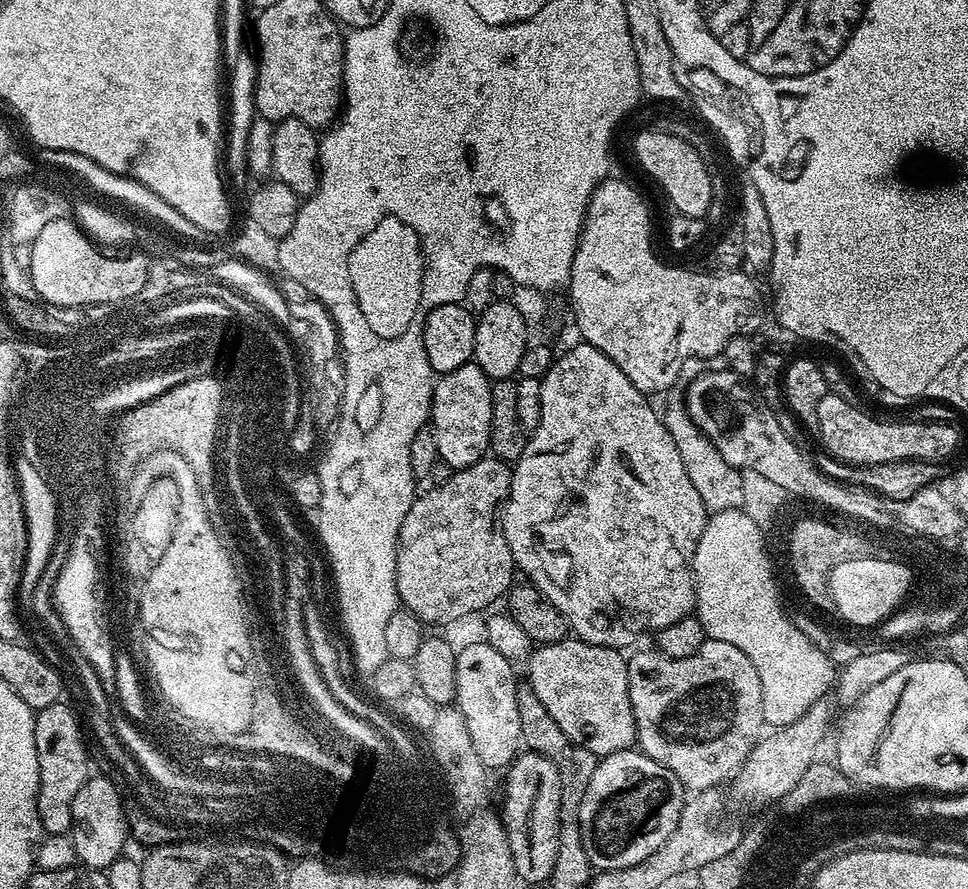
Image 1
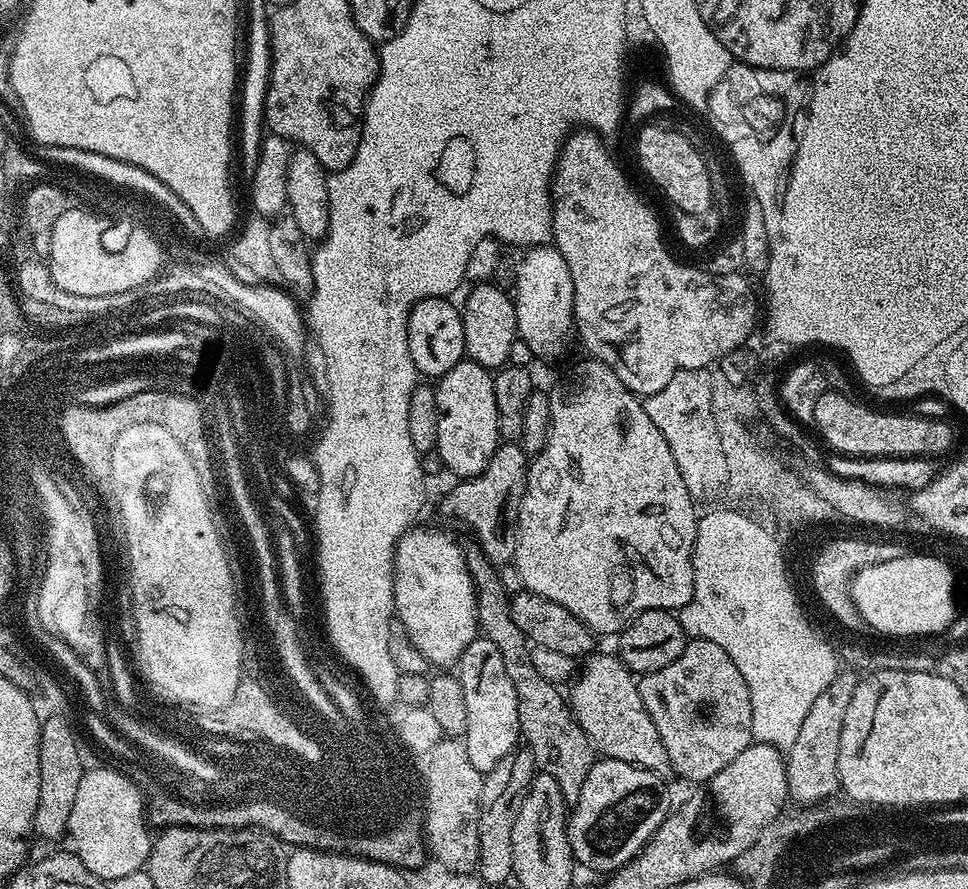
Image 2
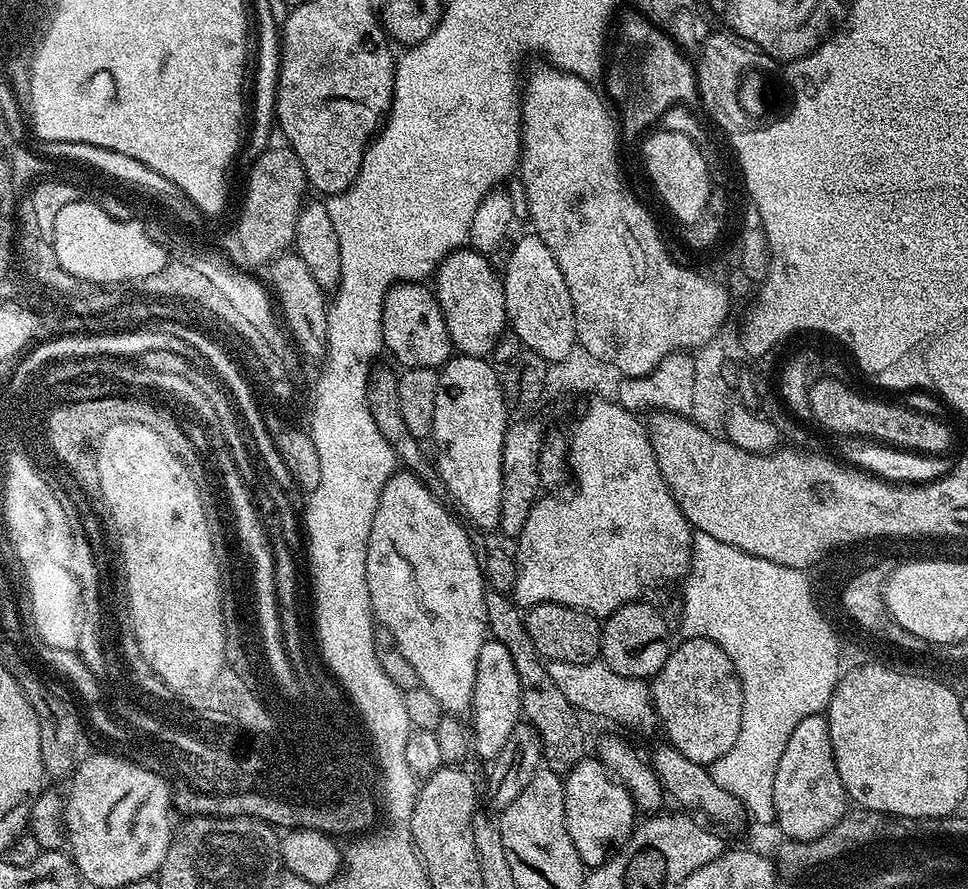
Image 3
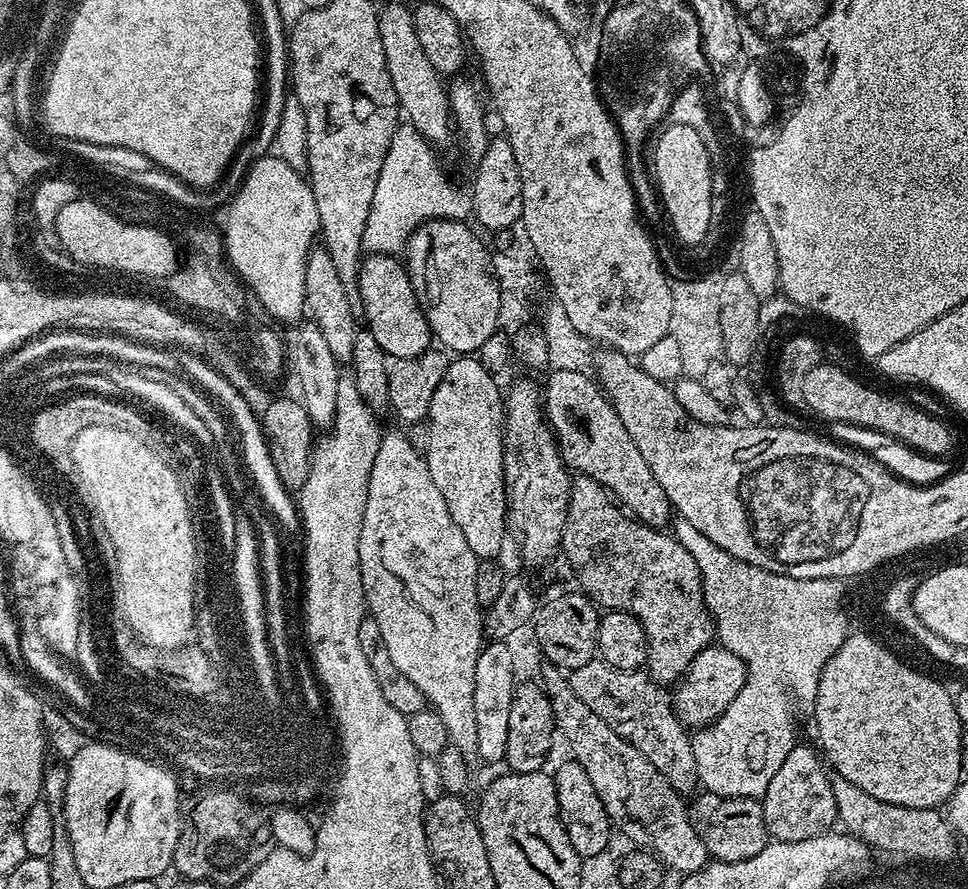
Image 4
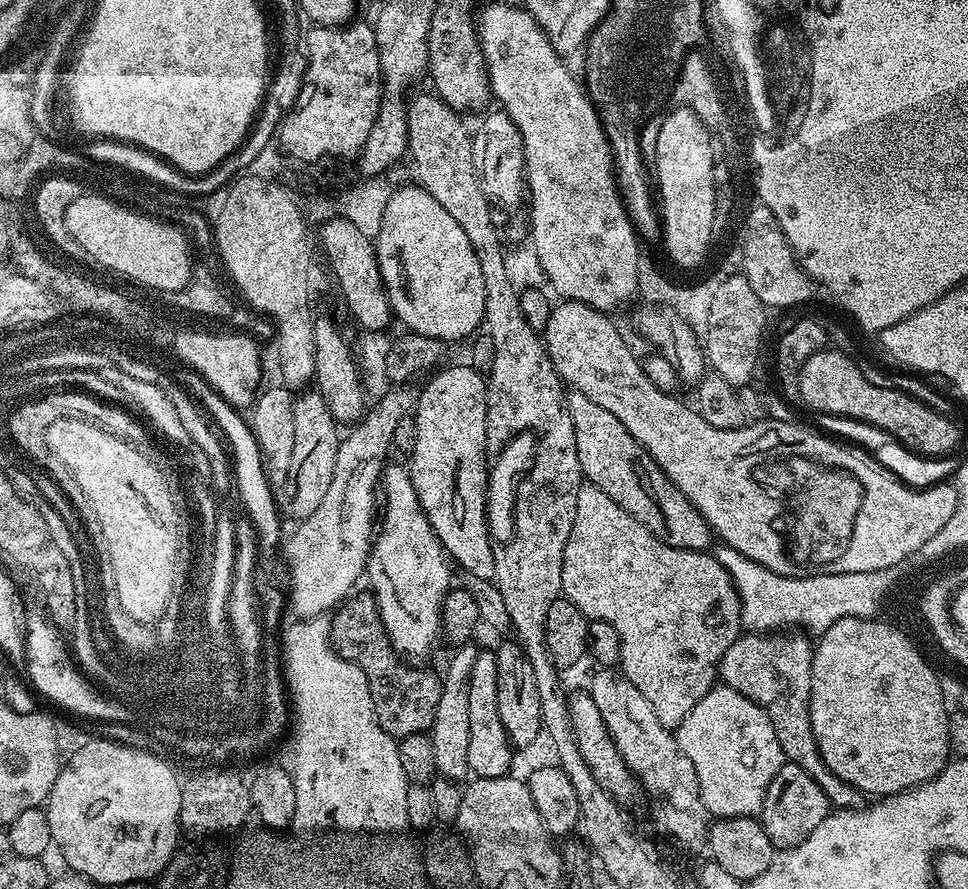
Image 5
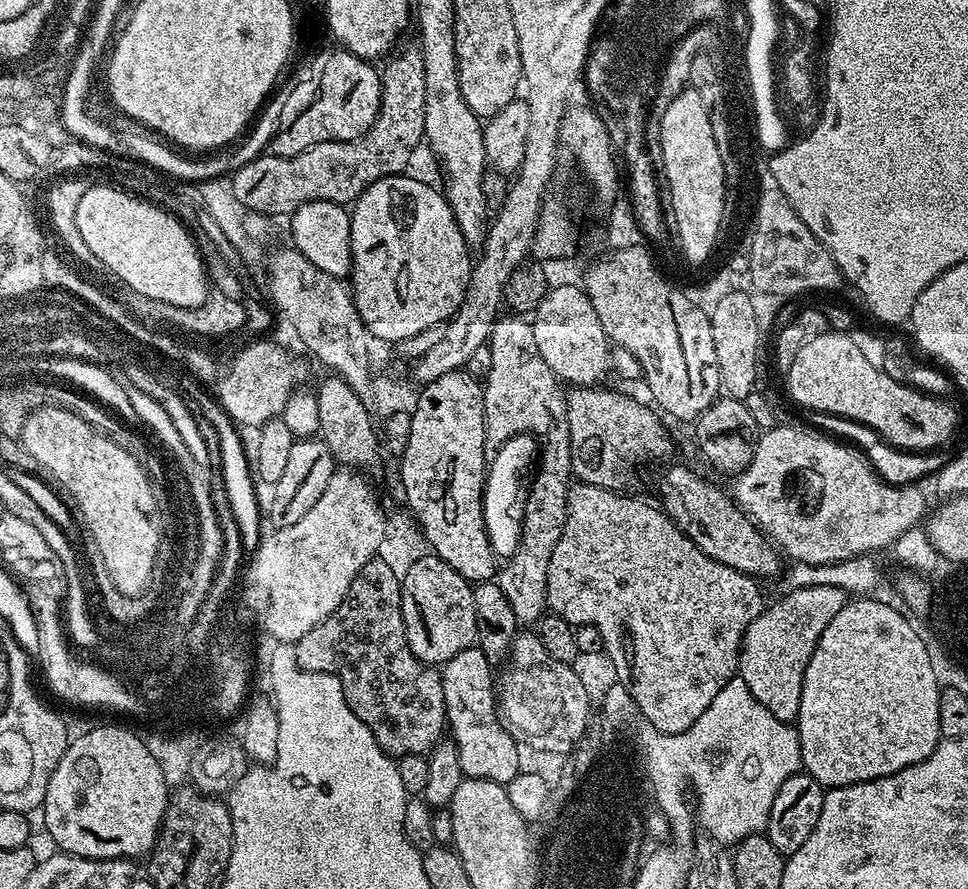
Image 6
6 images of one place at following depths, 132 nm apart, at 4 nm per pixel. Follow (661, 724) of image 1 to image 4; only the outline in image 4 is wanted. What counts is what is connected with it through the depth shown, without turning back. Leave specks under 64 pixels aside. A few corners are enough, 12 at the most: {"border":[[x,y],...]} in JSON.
{"border":[[731,647],[703,648],[671,693],[692,730],[734,702],[748,665]]}

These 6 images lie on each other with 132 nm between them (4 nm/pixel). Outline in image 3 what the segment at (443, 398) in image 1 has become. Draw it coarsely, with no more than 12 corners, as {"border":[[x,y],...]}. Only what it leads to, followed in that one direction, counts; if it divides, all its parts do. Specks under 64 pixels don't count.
{"border":[[479,356],[439,369],[431,439],[451,501],[500,523],[510,417]]}

